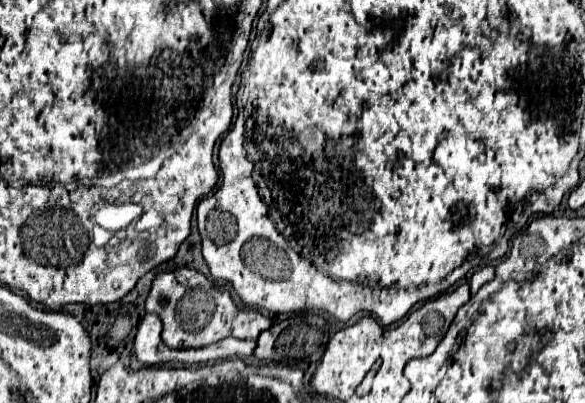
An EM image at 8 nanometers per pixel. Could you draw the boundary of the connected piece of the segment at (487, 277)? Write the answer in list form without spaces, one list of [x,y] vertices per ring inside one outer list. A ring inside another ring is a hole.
[[[485,266],[483,270],[475,272],[475,274],[471,276],[471,280],[469,280],[469,284],[471,284],[471,292],[477,294],[477,290],[479,290],[483,284],[491,282],[493,278],[495,278],[495,268],[493,268],[493,266]]]

